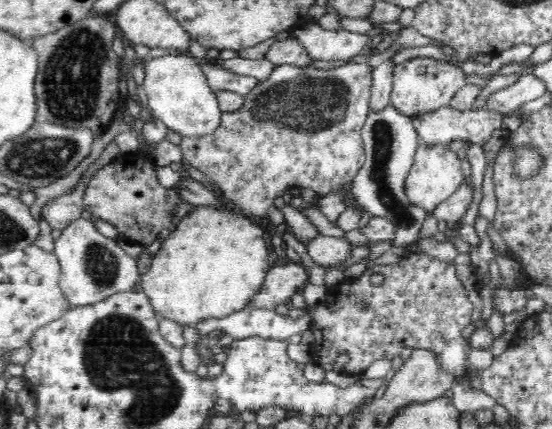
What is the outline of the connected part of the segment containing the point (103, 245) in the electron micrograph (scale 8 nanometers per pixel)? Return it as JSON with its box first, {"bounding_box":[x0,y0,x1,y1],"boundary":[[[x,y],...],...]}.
{"bounding_box":[53,217,141,308],"boundary":[[[75,217],[67,227],[62,230],[60,237],[53,241],[56,261],[59,267],[58,285],[72,308],[84,307],[103,300],[107,295],[117,291],[132,290],[141,271],[137,269],[137,260],[130,257],[114,240],[100,233],[98,225],[90,217]]]}

